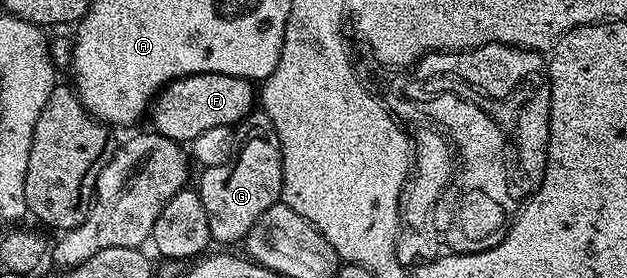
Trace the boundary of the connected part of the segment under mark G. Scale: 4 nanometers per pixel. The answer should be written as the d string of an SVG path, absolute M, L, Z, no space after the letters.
M252 111L235 132L236 153L229 160L206 169L198 185L202 206L206 206L206 218L210 222L210 234L217 245L239 245L247 236L250 226L254 226L254 222L258 222L270 206L281 203L280 191L284 185L278 134L272 129L266 113Z

